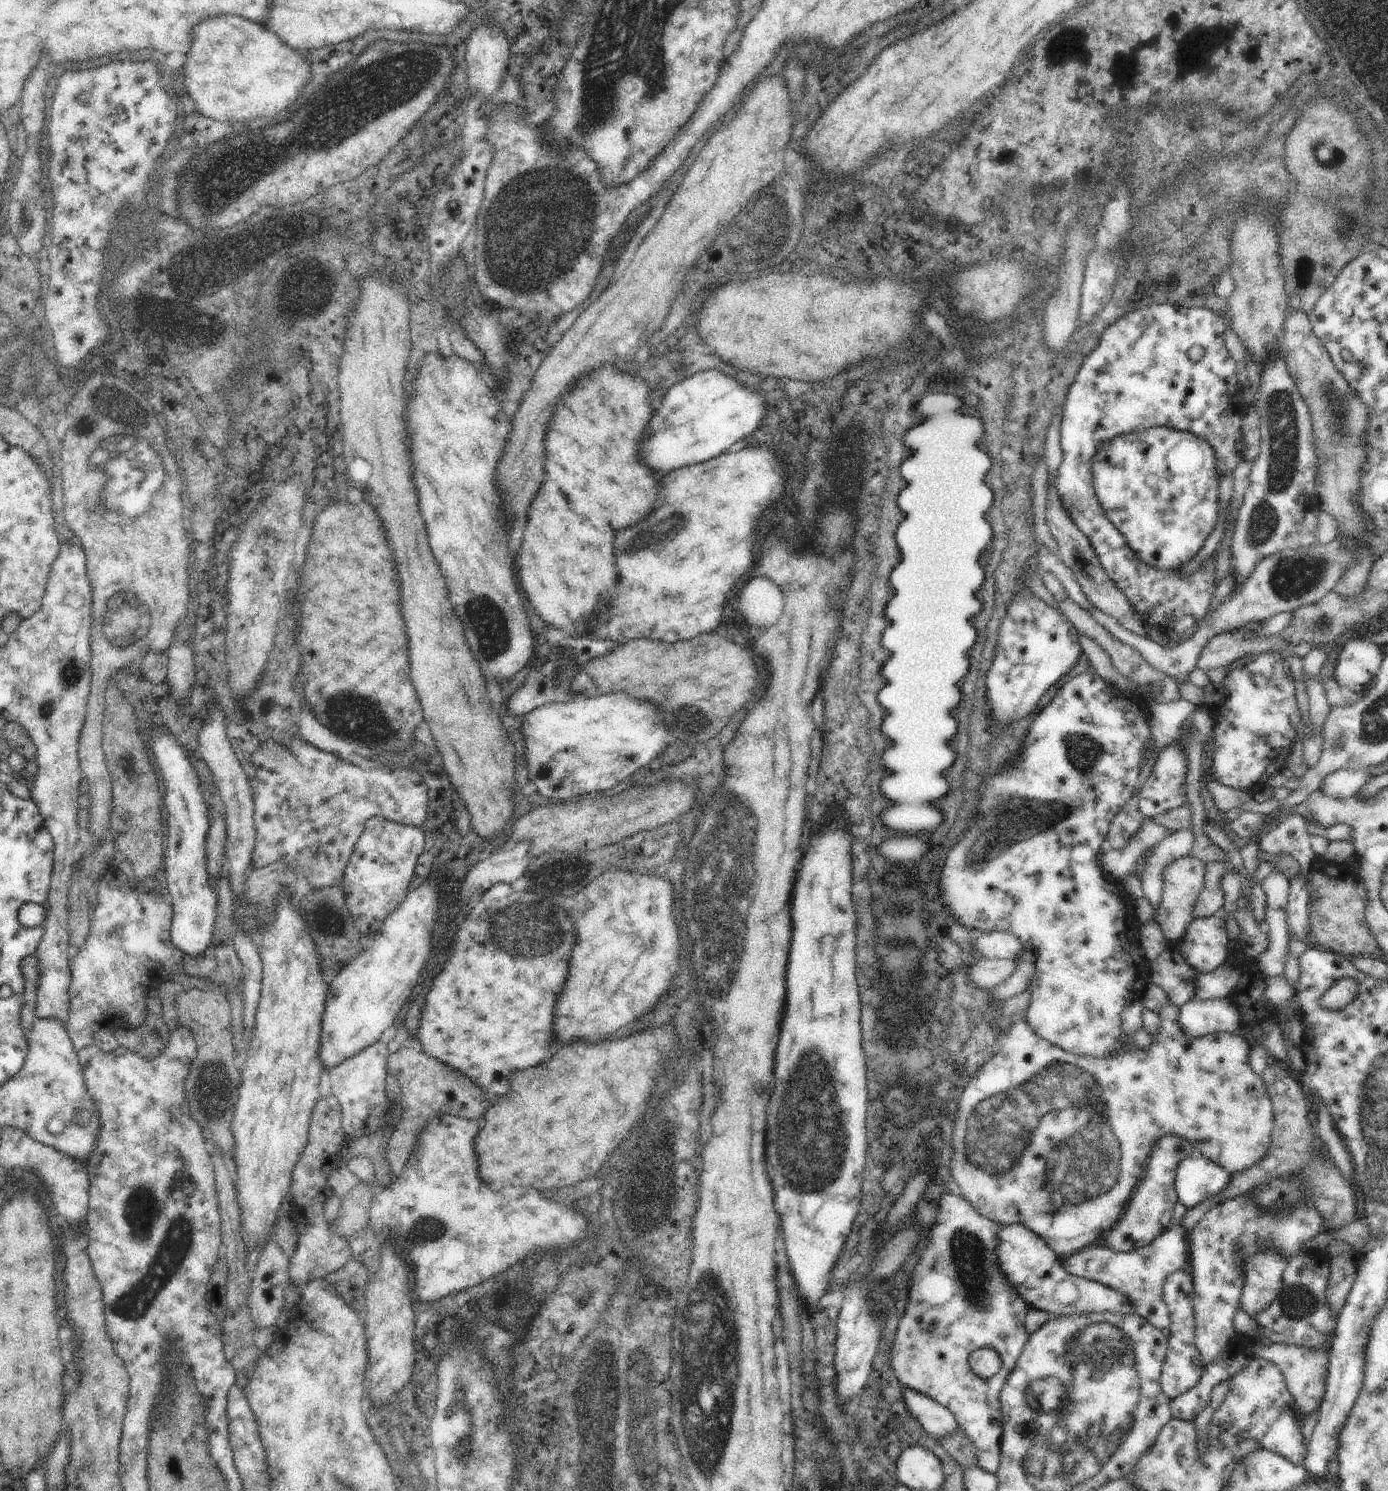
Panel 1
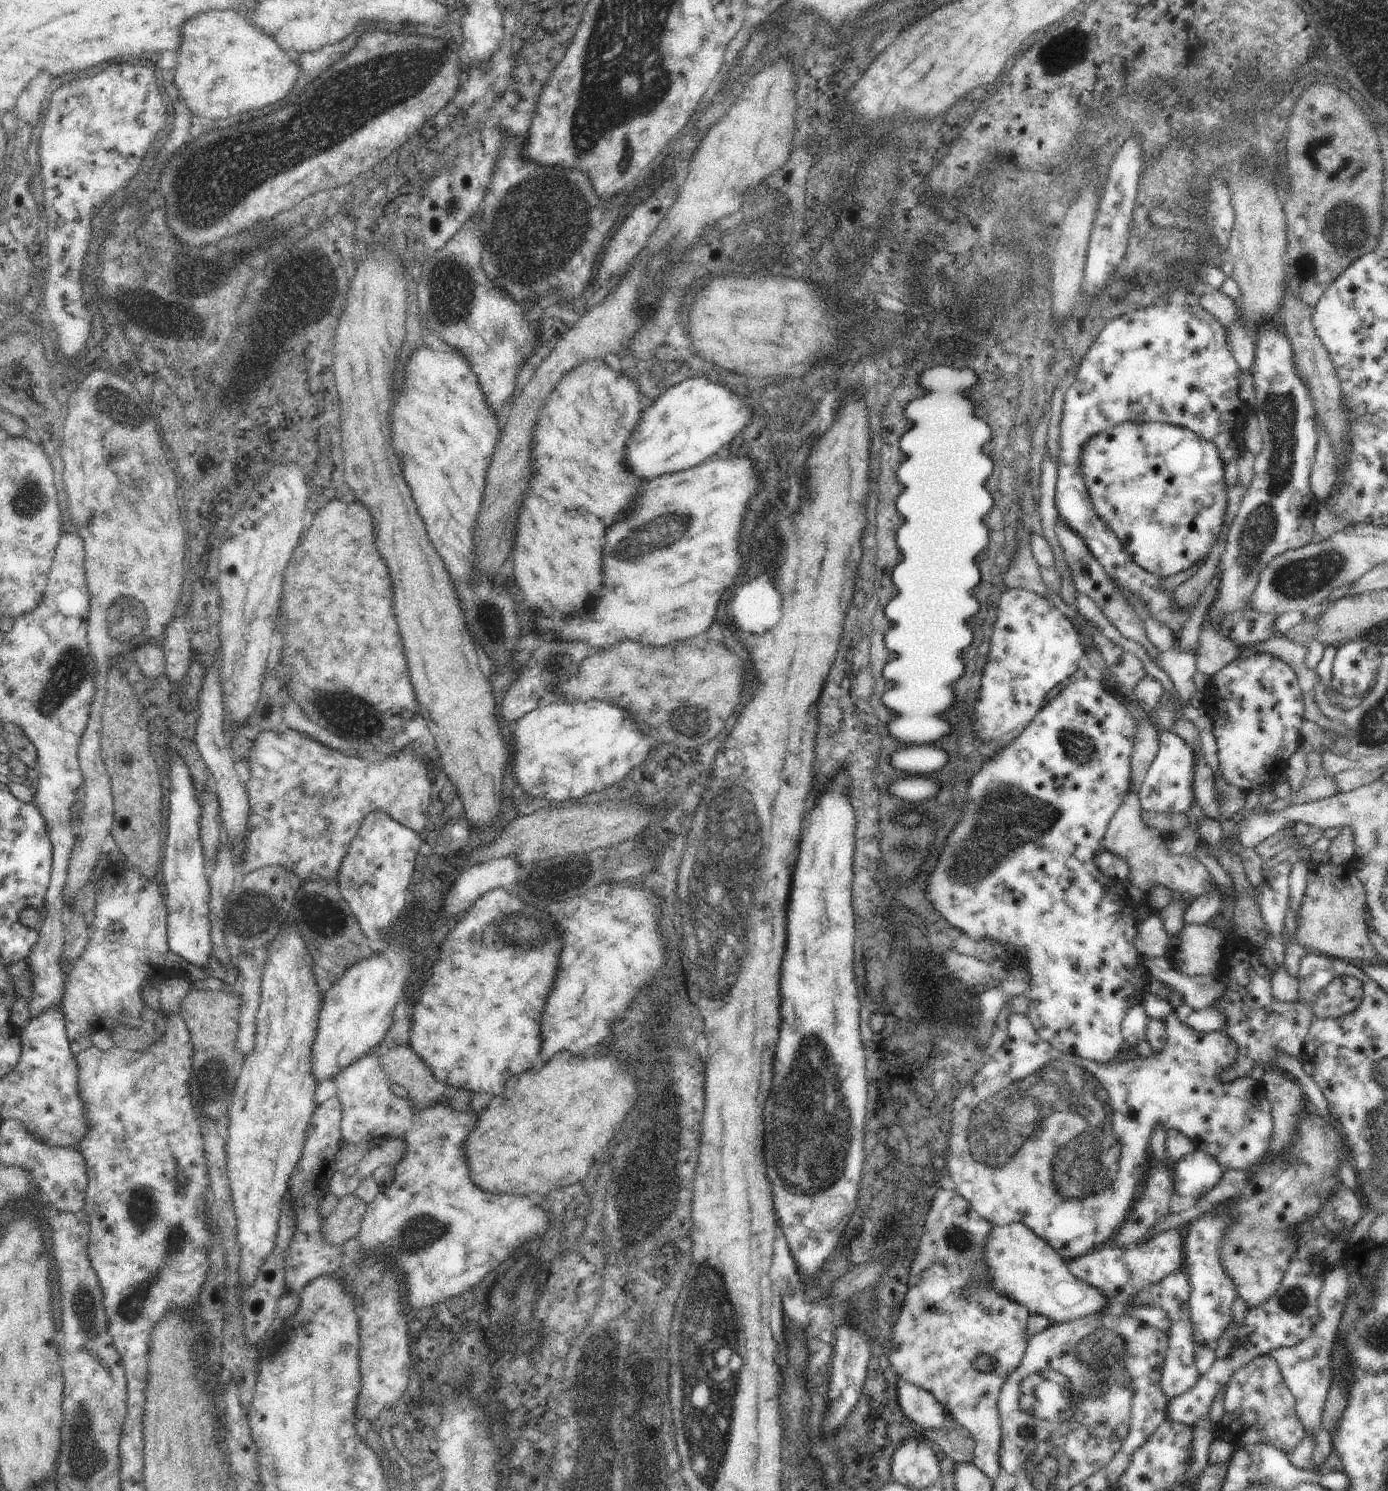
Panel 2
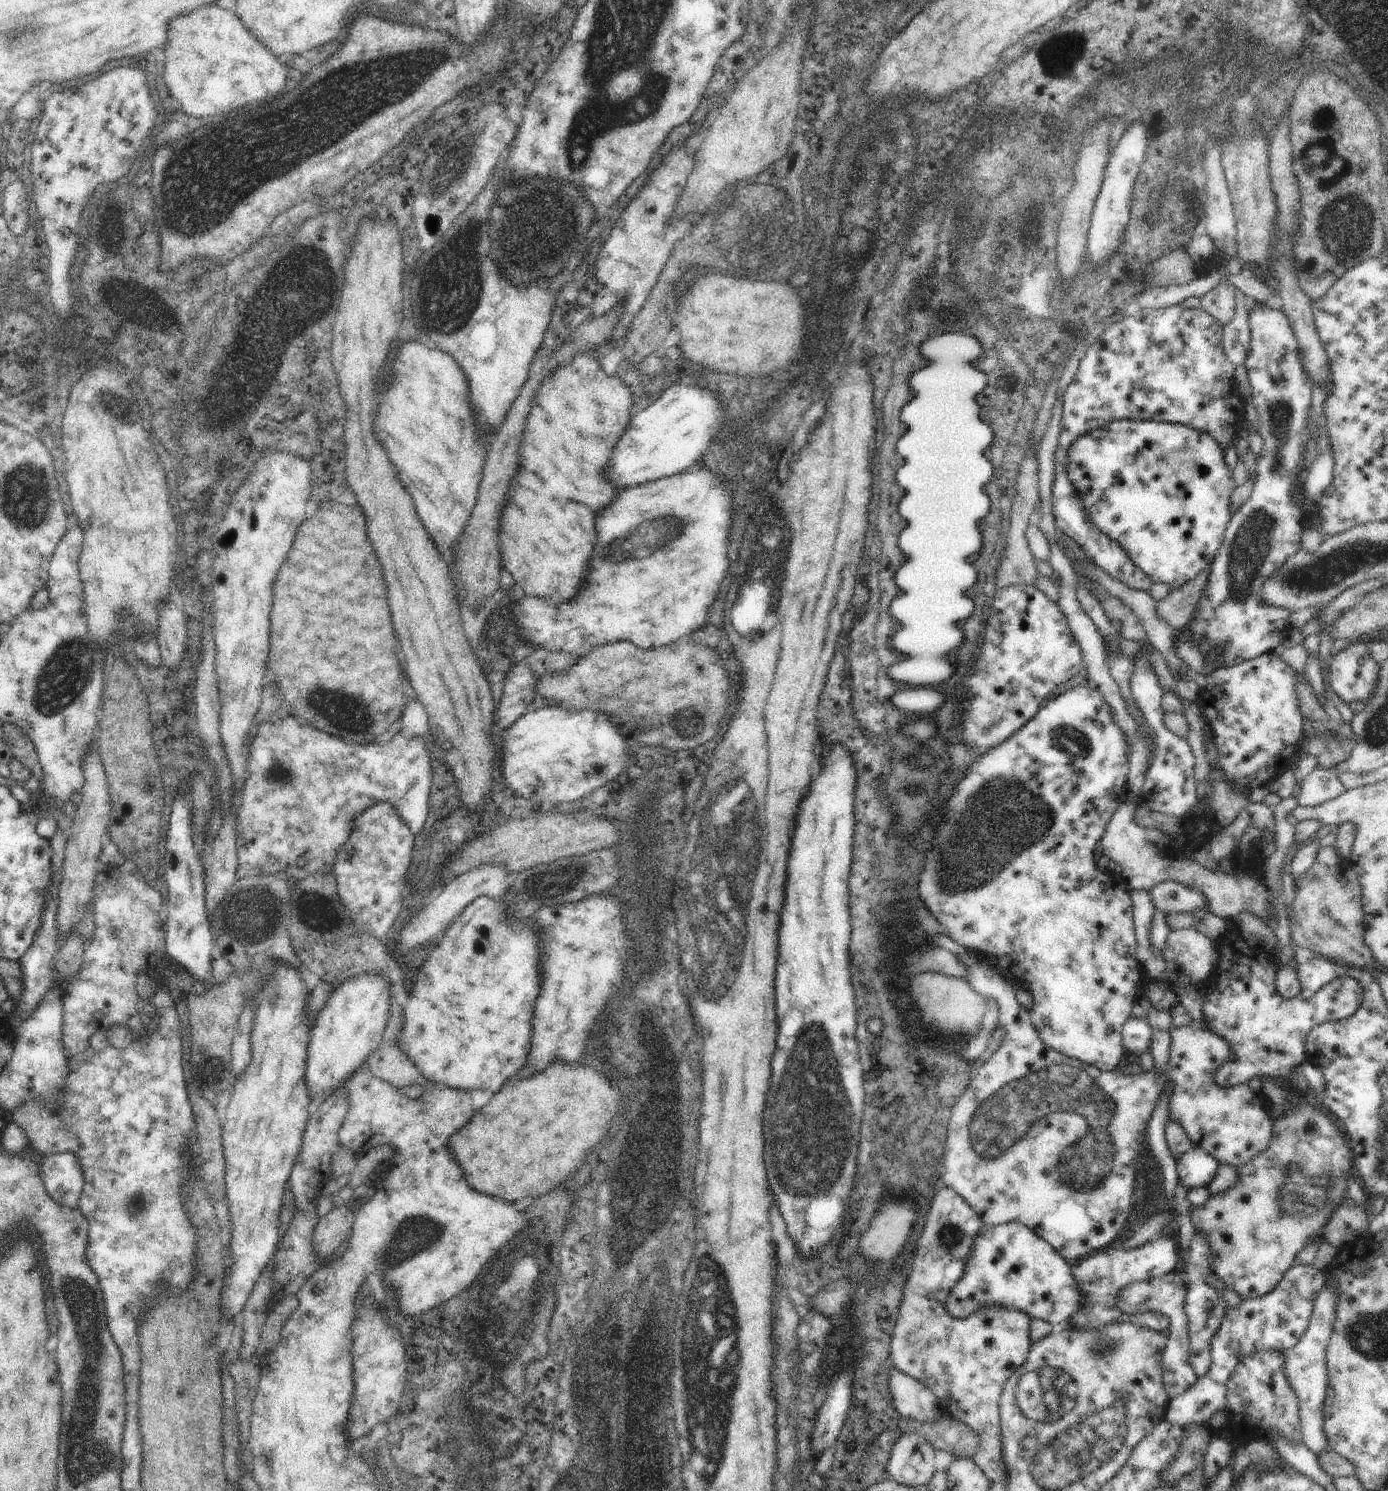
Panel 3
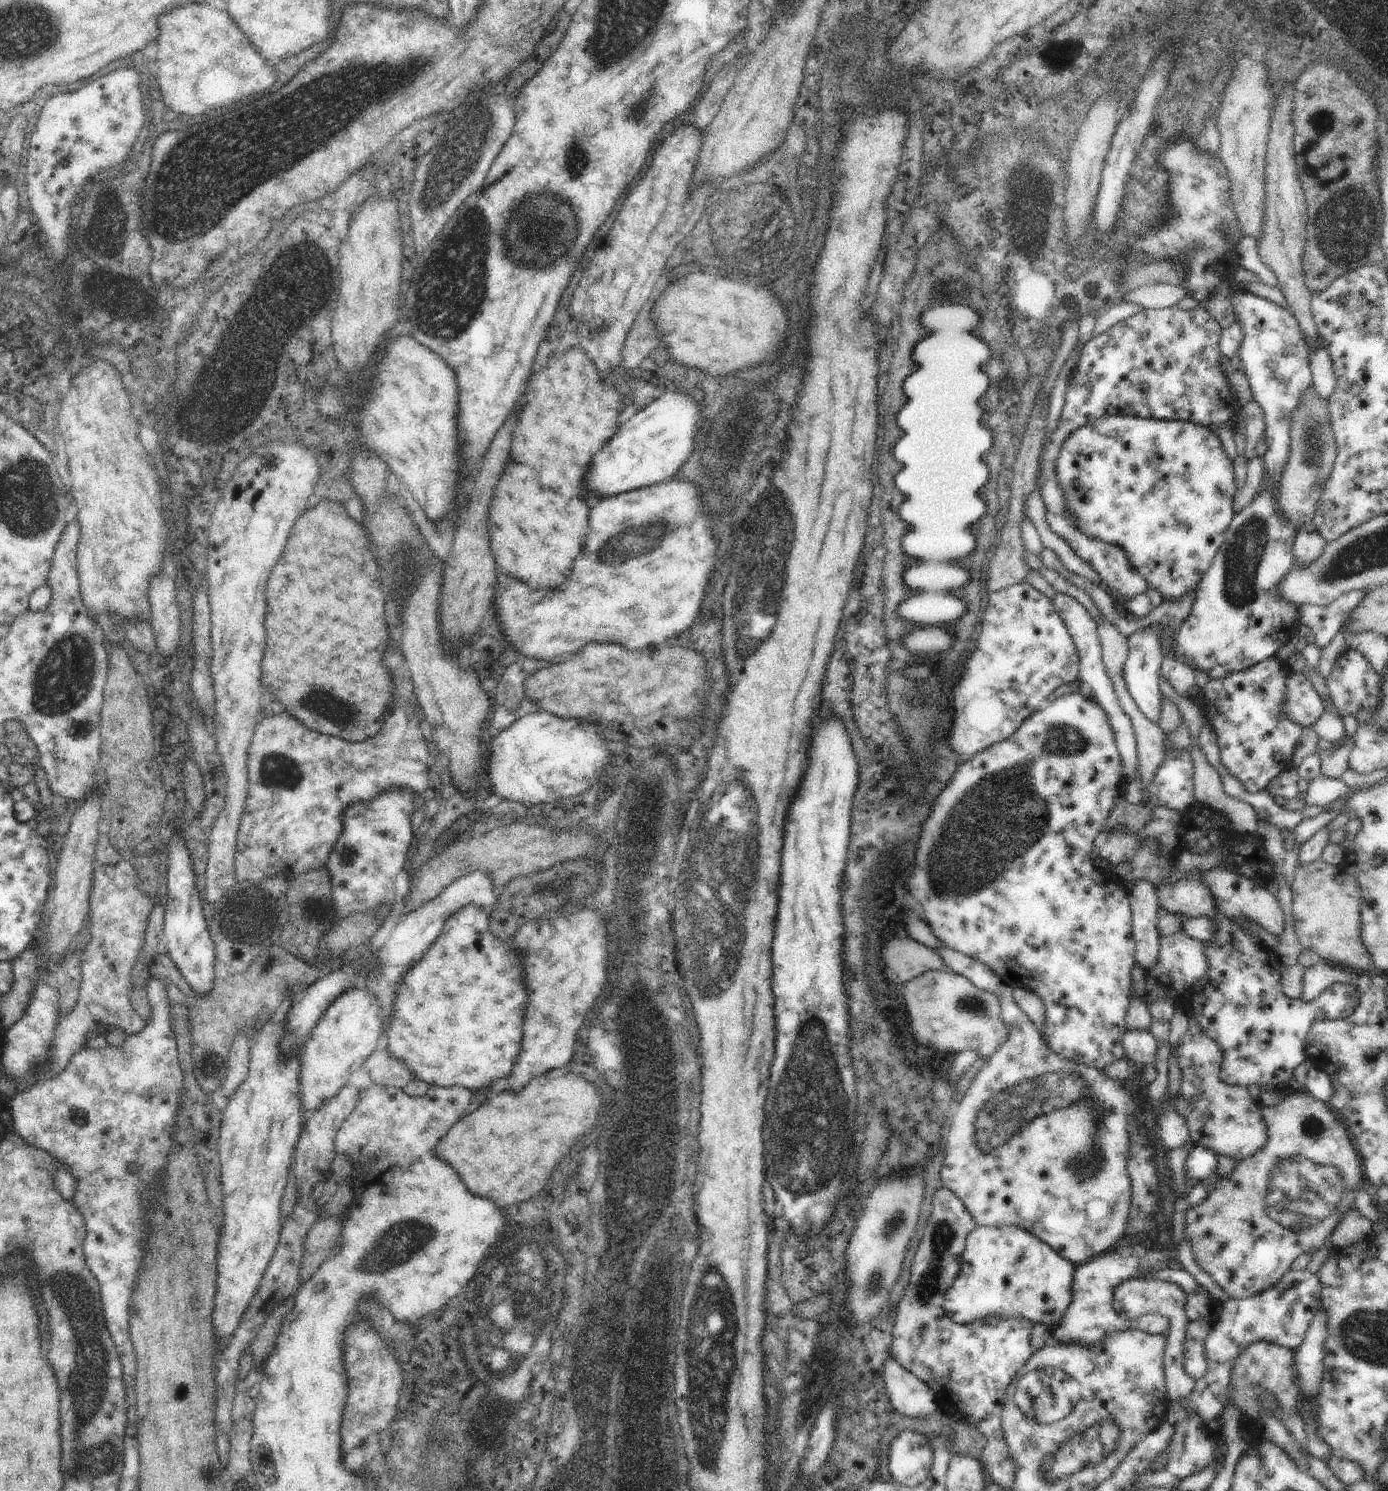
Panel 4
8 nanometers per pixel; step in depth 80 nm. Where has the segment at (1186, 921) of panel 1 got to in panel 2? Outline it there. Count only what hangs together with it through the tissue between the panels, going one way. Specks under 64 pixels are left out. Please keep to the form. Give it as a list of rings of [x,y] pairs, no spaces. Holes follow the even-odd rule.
[[[1128,793],[1120,808],[1110,819],[1107,831],[1100,841],[1099,850],[1111,852],[1126,860],[1129,864],[1126,881],[1145,894],[1156,886],[1173,890],[1171,903],[1159,913],[1170,938],[1177,935],[1186,925],[1183,921],[1183,914],[1192,904],[1192,900],[1206,895],[1208,891],[1214,891],[1217,886],[1210,873],[1206,871],[1206,867],[1196,859],[1195,854],[1171,855],[1169,848],[1162,844],[1164,833],[1160,833],[1156,828],[1148,829],[1141,819],[1142,811],[1139,795]]]

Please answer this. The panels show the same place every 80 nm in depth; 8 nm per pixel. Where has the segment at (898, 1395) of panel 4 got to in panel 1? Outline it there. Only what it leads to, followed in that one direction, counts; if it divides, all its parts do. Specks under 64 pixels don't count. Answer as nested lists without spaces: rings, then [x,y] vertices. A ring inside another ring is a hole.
[[[905,1387],[902,1389],[907,1411],[936,1438],[953,1435],[958,1428],[955,1416],[946,1407],[917,1390]]]

